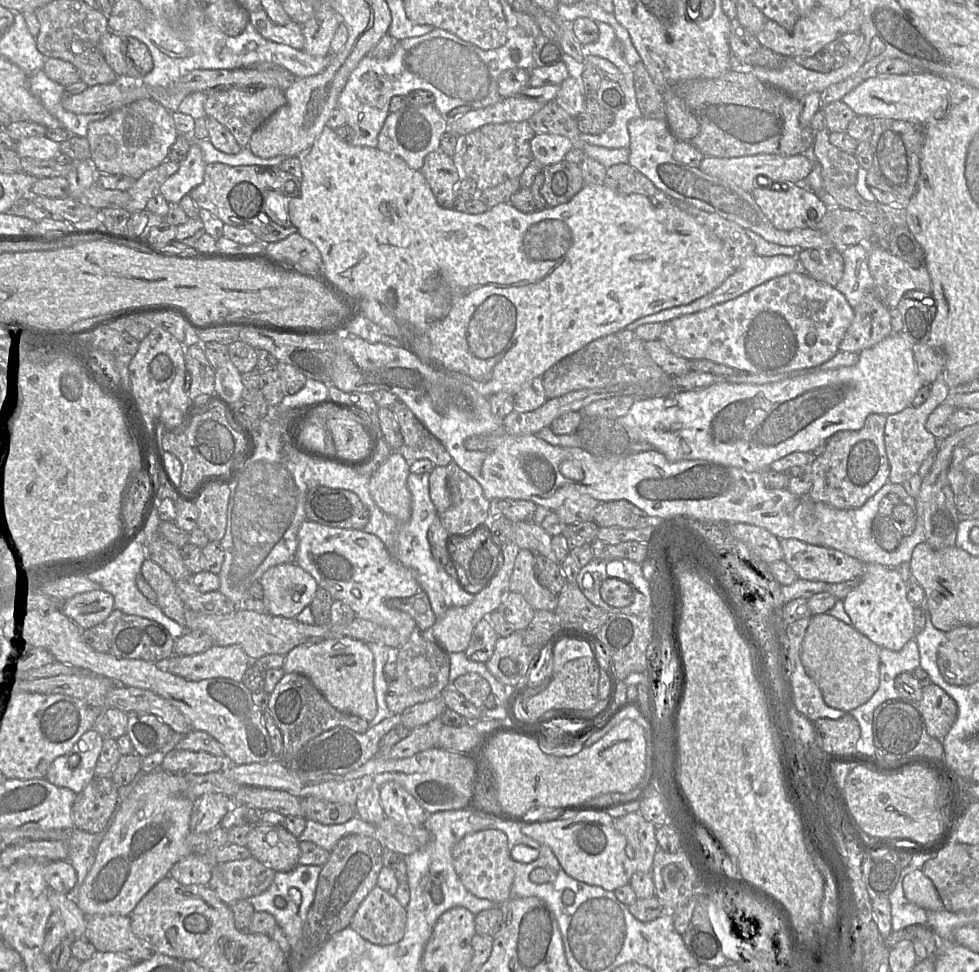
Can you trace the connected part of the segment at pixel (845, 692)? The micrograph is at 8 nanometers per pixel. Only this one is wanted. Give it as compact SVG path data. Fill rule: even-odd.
M827 613L812 615L810 618L801 644L802 664L818 685L824 702L832 708L850 712L866 703L879 687L881 647L852 625Z

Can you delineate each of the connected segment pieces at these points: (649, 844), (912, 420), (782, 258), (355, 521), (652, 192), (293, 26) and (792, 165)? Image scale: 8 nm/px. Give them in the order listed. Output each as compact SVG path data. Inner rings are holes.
M639 812L613 818L617 831L627 838L635 852L638 872L651 872L654 855L658 849L656 826L646 821Z
M942 372L930 385L929 397L922 405L919 407L908 406L898 413L886 416L884 442L890 465L889 482L903 484L918 473L923 461L936 450L939 440L928 432L925 424L930 413L944 402L947 395L947 379L945 373Z
M754 254L753 256L747 257L743 261L743 263L740 265L740 267L731 276L729 276L722 283L721 286L719 286L709 294L702 296L701 298L689 304L662 310L656 314L651 314L651 315L639 318L634 322L630 323L625 329L634 331L637 327L644 324L665 323L687 314L693 314L693 313L706 310L712 306L733 300L771 279L781 277L798 270L800 270L800 265L797 258L795 257L789 257L785 255L757 256Z
M315 486L305 499L307 520L332 528L363 530L370 520L368 508L348 490Z
M616 164L606 170L604 185L619 194L641 194L657 199L659 192L654 184L629 164Z
M263 8L249 13L249 20L255 29L267 40L285 44L298 50L304 49L303 27L291 21L286 25L277 25Z
M756 154L751 156L742 156L735 158L716 158L705 157L699 167L704 173L717 177L728 183L733 183L743 190L751 193L752 190L758 188L755 179L762 175L775 182L792 182L802 184L805 178L814 168L814 163L805 155L797 154L793 156L782 156L775 154Z

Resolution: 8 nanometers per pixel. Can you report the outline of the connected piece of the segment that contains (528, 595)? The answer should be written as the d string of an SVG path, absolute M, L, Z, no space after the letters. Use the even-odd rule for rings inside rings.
M520 549L510 578L509 591L521 594L535 611L554 612L558 604L558 595L537 581L534 567L534 553L528 549Z

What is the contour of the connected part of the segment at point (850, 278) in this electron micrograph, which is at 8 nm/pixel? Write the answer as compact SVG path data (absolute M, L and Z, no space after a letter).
M869 240L865 245L856 244L838 249L841 249L844 259L844 272L835 288L854 309L868 292L874 291L874 280L868 267L872 247Z

